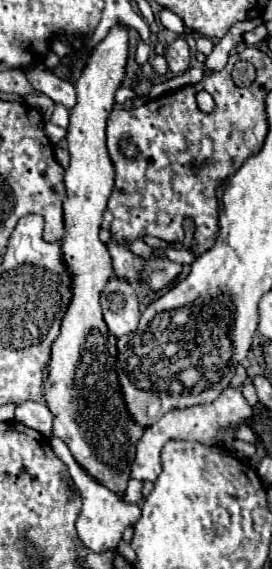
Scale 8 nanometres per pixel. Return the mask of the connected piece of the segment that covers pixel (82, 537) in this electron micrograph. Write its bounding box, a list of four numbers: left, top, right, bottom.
[51,437,141,553]

